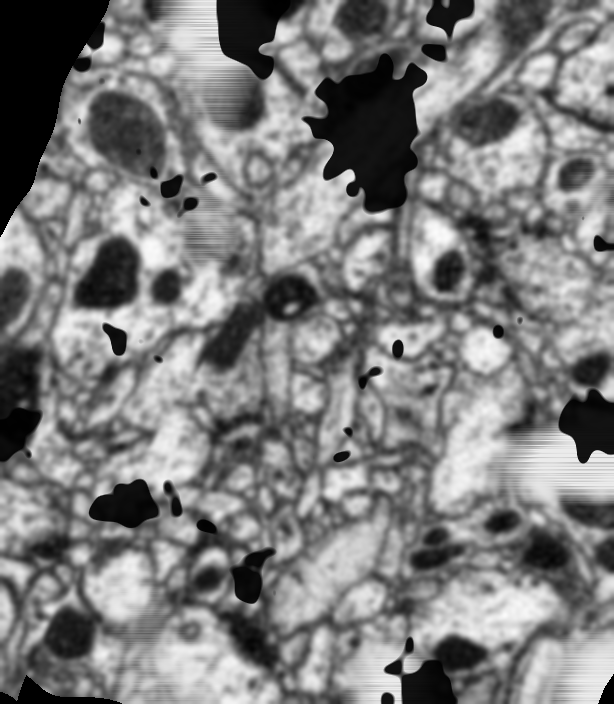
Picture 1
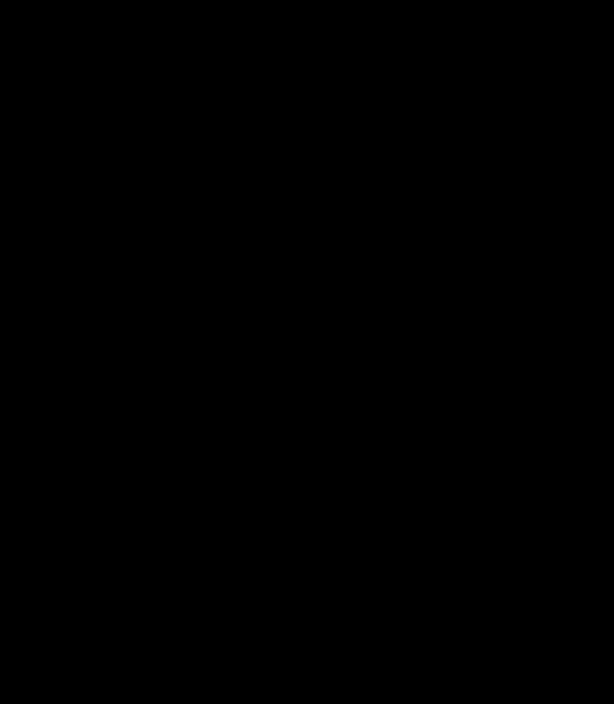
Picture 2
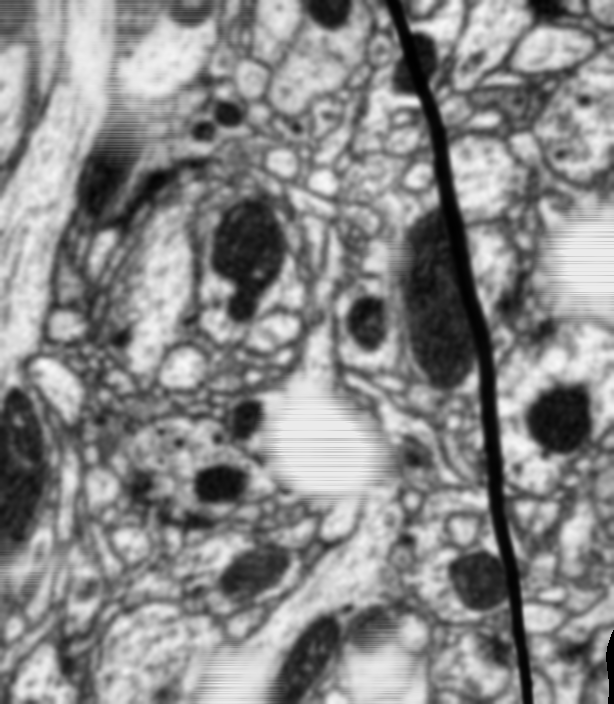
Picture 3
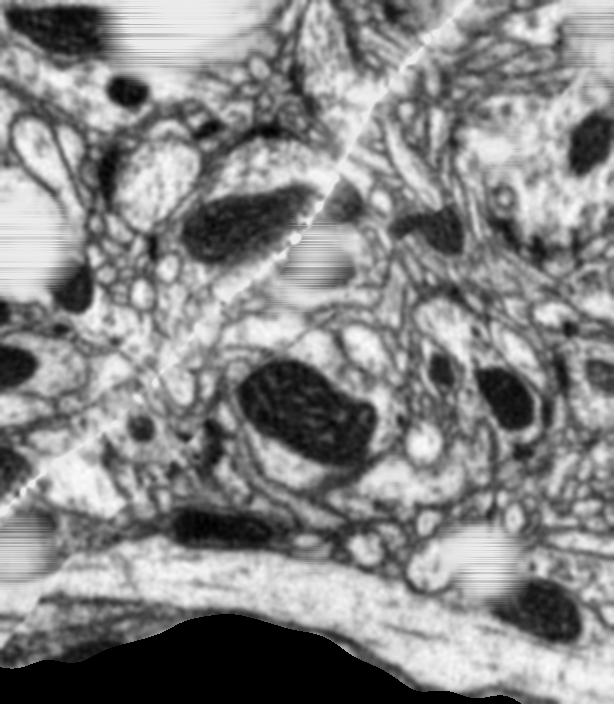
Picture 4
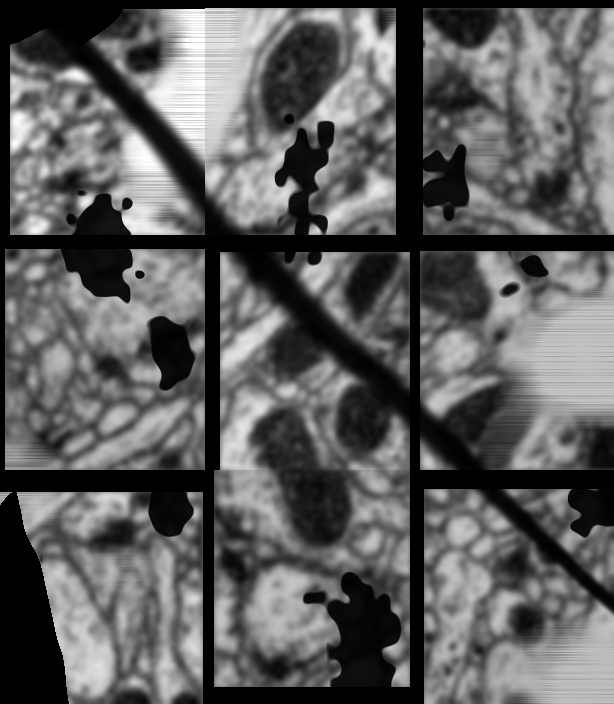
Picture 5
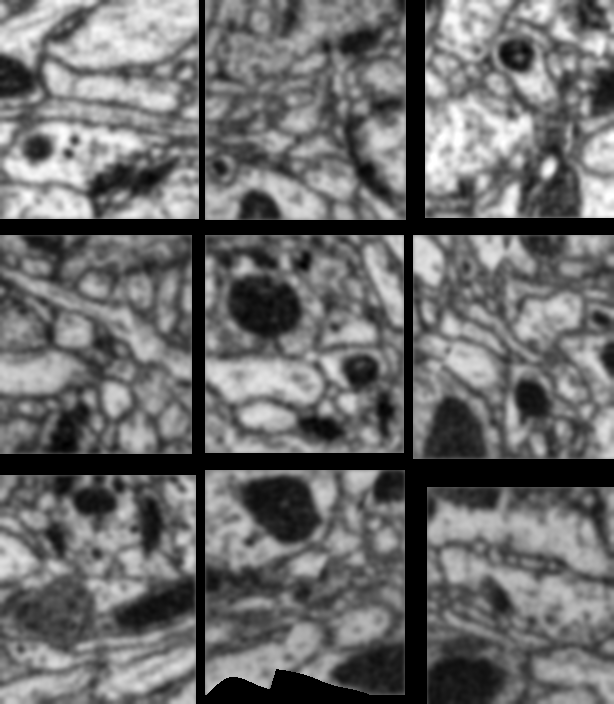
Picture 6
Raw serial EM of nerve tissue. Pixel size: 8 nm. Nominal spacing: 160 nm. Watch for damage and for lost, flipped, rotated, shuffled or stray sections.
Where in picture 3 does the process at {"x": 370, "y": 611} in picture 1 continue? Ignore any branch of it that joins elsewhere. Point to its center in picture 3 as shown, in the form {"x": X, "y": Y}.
{"x": 276, "y": 12}

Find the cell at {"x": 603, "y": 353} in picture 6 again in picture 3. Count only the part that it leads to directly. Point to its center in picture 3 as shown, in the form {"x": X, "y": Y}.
{"x": 151, "y": 671}

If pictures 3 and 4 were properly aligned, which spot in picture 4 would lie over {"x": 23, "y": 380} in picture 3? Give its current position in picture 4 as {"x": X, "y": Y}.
{"x": 430, "y": 600}

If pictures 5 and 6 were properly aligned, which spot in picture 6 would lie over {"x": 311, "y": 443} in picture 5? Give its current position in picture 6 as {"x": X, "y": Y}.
{"x": 237, "y": 252}

